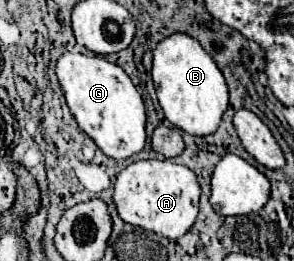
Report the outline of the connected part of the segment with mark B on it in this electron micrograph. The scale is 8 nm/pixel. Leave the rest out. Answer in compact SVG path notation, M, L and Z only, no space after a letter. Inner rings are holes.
M171 34L165 40L161 40L157 44L157 48L153 50L153 72L151 74L153 74L159 106L165 114L165 118L173 126L177 126L179 130L193 134L193 136L209 136L219 128L221 116L229 106L227 84L225 84L221 70L215 66L213 58L201 48L201 44L197 40L193 40L191 36L185 36L185 34Z

